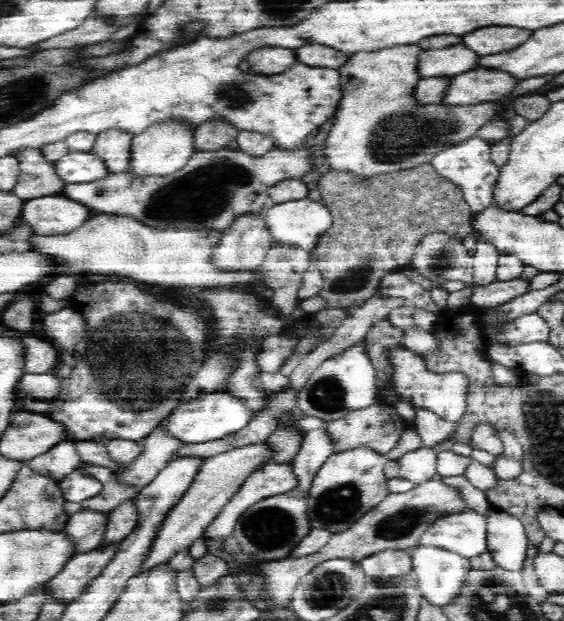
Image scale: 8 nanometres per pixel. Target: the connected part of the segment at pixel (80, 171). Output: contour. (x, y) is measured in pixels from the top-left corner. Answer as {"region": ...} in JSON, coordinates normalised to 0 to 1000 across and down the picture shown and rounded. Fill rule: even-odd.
{"region":[[[122,243],[108,254],[96,274],[115,295],[156,296],[197,282],[190,259],[161,243]]]}

